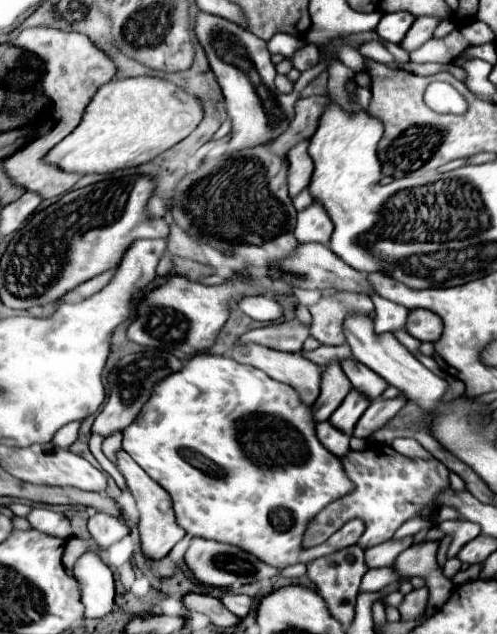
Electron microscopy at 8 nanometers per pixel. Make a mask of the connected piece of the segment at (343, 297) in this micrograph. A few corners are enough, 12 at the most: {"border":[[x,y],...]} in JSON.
{"border":[[339,292],[309,306],[311,336],[321,344],[343,344],[349,310],[371,314],[367,294]]}

